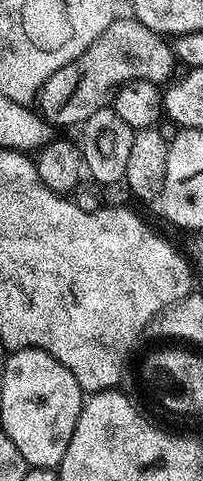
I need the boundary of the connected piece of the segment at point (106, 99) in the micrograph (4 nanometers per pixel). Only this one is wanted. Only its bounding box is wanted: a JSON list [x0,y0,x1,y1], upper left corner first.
[36,21,175,126]

